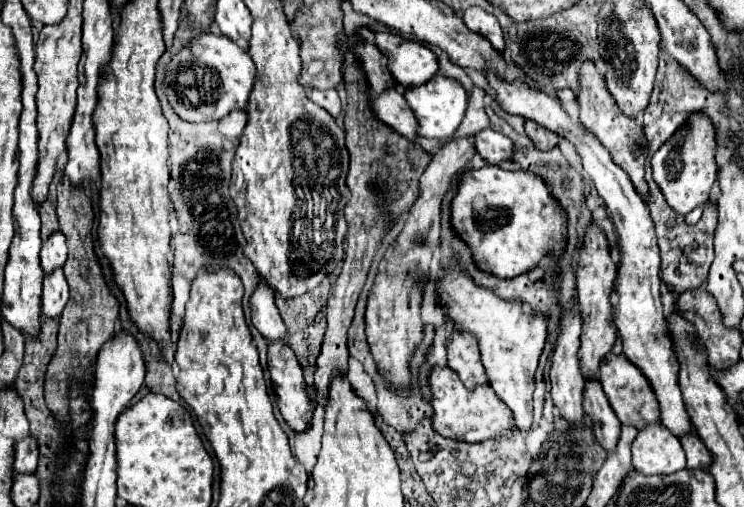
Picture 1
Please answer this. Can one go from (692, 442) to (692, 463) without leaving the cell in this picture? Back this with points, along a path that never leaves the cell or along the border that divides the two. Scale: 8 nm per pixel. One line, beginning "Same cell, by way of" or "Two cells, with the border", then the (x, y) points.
Same cell, by way of (692, 452)

